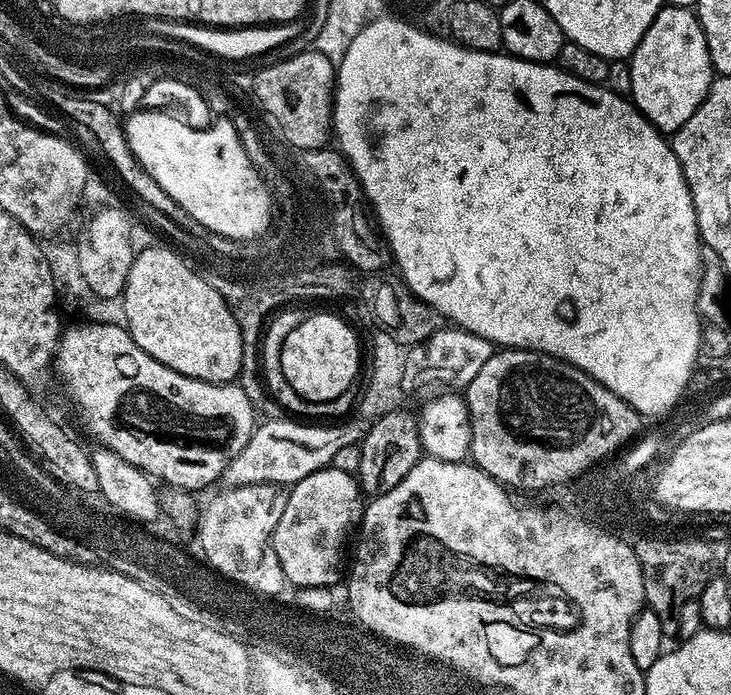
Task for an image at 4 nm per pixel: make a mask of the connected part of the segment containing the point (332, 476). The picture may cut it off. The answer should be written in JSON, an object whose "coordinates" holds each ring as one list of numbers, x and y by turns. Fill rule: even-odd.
{"coordinates":[[333,466,307,475,288,492,287,504,275,527,272,545,278,554,284,579,293,587,333,587,338,580,342,548,364,512,364,495,359,481]]}

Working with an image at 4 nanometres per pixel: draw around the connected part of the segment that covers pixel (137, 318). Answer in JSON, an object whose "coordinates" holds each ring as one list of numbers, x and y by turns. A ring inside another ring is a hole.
{"coordinates":[[153,246,145,249,145,254,134,260,130,266,130,278,126,278,124,295,124,320,128,332,158,362,170,366,178,374,198,378,211,384,231,384,240,375,242,366,242,334,238,322,226,306,222,294,199,275,193,265,175,247]]}

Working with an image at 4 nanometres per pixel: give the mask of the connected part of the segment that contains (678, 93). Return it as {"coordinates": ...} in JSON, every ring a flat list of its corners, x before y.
{"coordinates":[[675,6,661,8,630,57,632,103,659,132,675,134,686,118,702,106,713,79,706,34,702,34,695,11]]}

